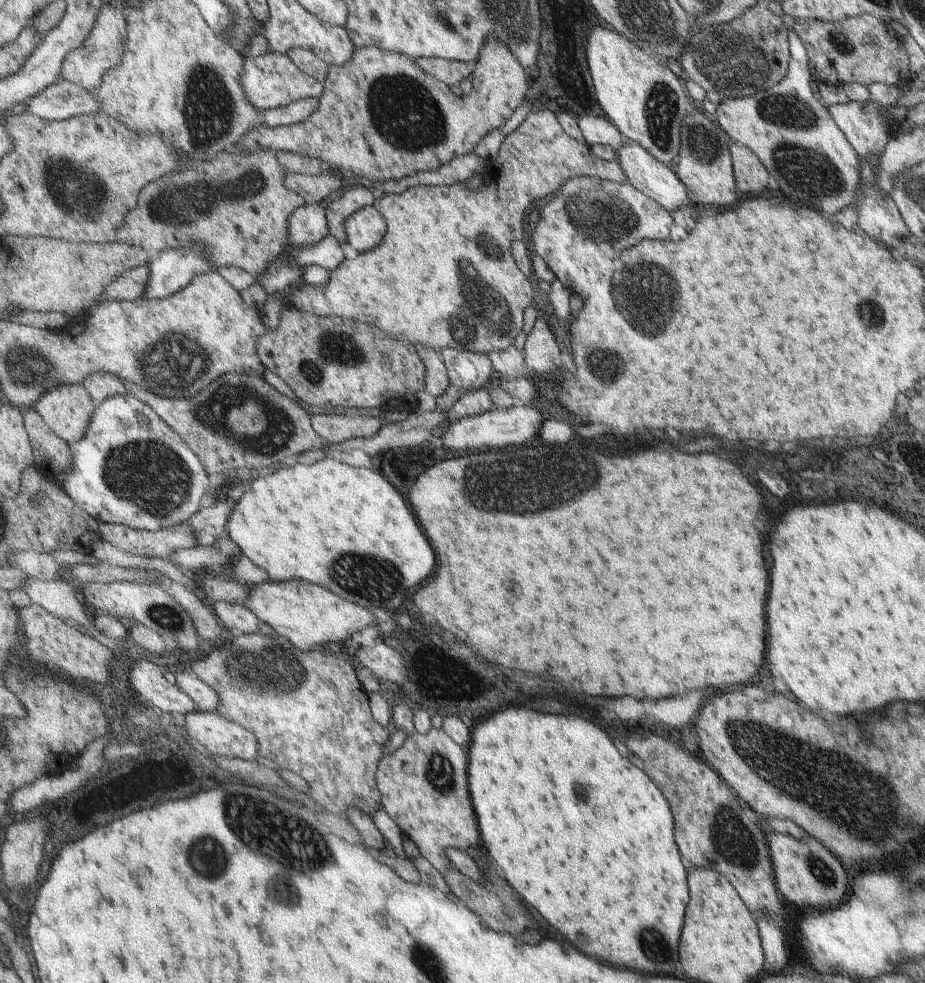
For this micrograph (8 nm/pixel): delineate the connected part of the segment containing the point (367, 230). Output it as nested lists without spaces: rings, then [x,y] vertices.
[[[364,206],[347,216],[347,242],[359,253],[367,253],[379,246],[387,233],[385,216],[372,206]]]

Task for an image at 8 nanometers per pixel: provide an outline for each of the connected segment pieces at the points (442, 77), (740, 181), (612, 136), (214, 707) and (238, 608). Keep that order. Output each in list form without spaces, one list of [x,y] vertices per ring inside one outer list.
[[[422,57],[416,64],[425,70],[429,76],[433,76],[445,86],[459,85],[461,80],[472,76],[474,64],[467,64],[462,61],[451,61],[436,57]]]
[[[737,142],[729,144],[732,152],[733,170],[736,172],[736,186],[741,194],[759,194],[765,190],[767,172],[757,156]]]
[[[577,114],[573,116],[577,126],[583,135],[585,142],[591,144],[603,144],[616,150],[623,146],[625,138],[617,132],[617,128],[613,126],[603,116],[589,116],[589,114]]]
[[[190,669],[175,671],[176,683],[183,688],[189,696],[197,702],[198,711],[213,712],[218,711],[221,706],[221,696],[215,688],[211,688],[197,674]]]
[[[219,601],[213,606],[219,620],[232,633],[259,633],[256,629],[261,621],[259,616],[253,610],[246,608],[243,602]]]

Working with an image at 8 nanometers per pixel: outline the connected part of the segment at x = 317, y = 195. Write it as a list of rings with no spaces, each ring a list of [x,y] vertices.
[[[290,173],[285,178],[285,186],[297,192],[309,204],[317,204],[323,200],[334,199],[341,193],[343,178],[328,175],[307,175],[304,173]]]

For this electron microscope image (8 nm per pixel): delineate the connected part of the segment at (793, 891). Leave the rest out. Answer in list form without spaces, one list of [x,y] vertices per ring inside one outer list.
[[[768,829],[769,854],[772,855],[773,872],[776,874],[777,890],[781,896],[805,911],[816,908],[835,908],[847,898],[847,874],[837,858],[825,850],[815,838],[793,839],[790,835]]]

